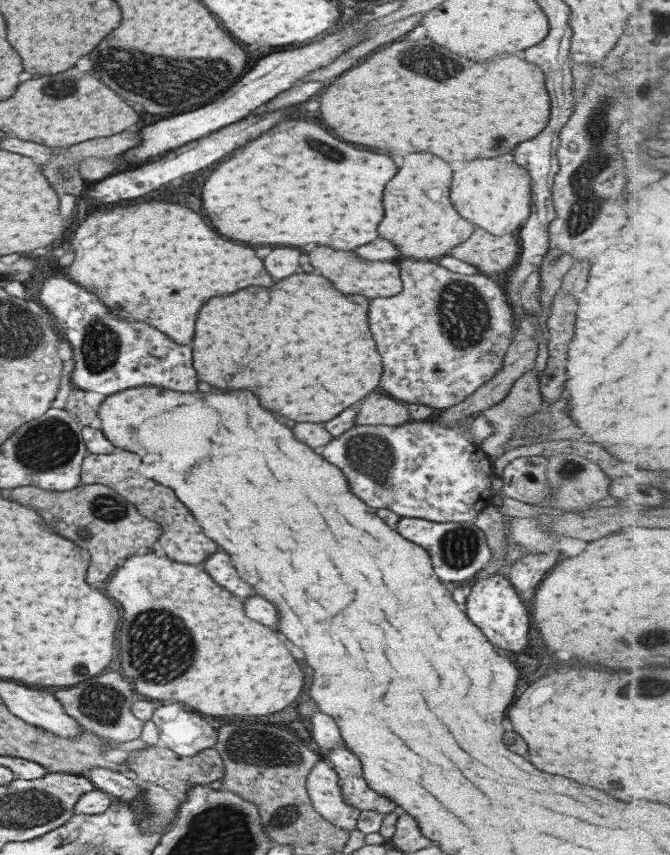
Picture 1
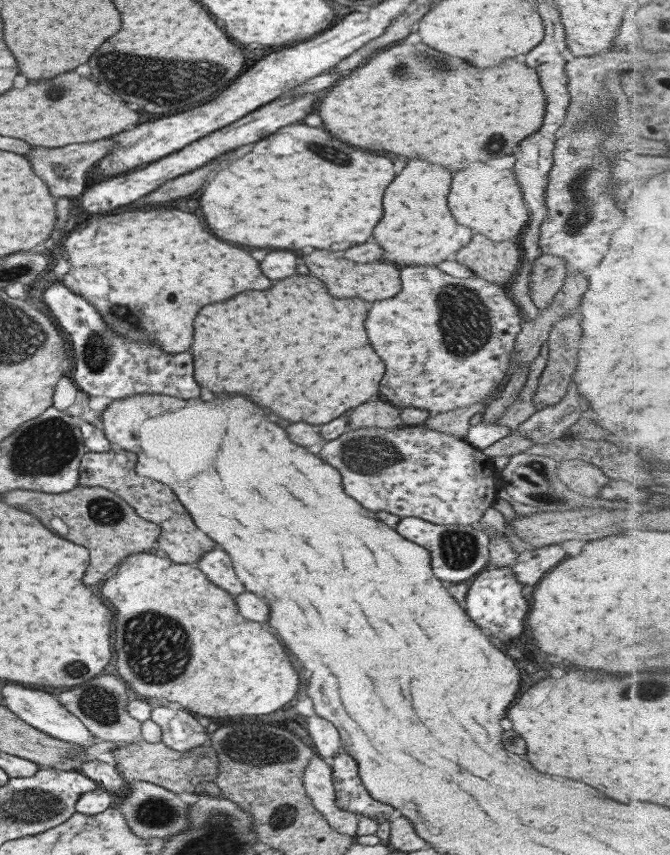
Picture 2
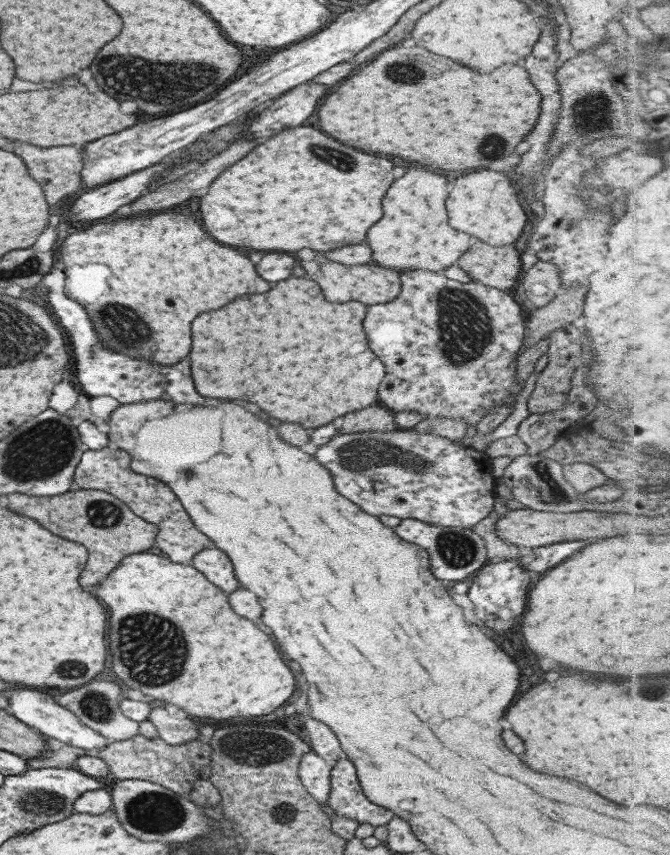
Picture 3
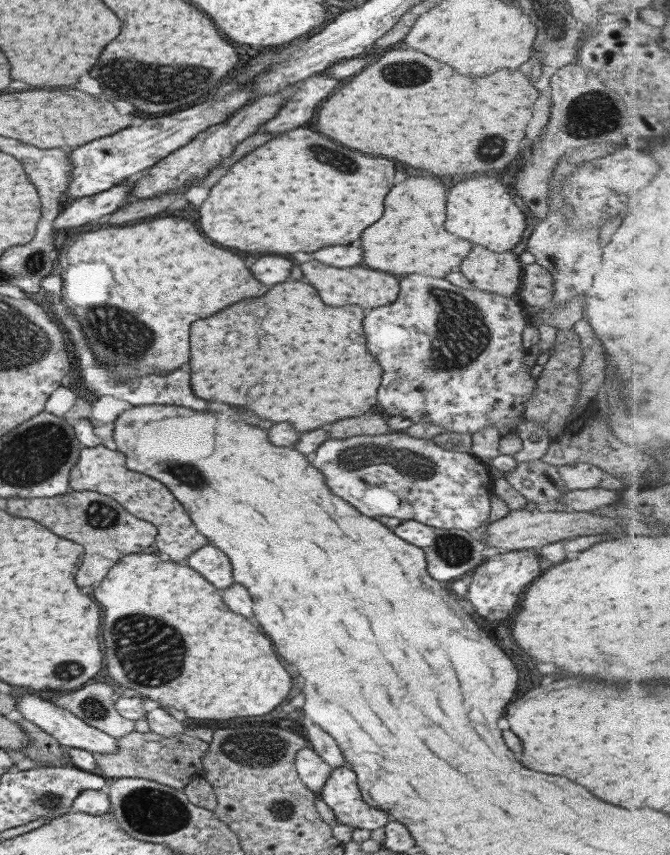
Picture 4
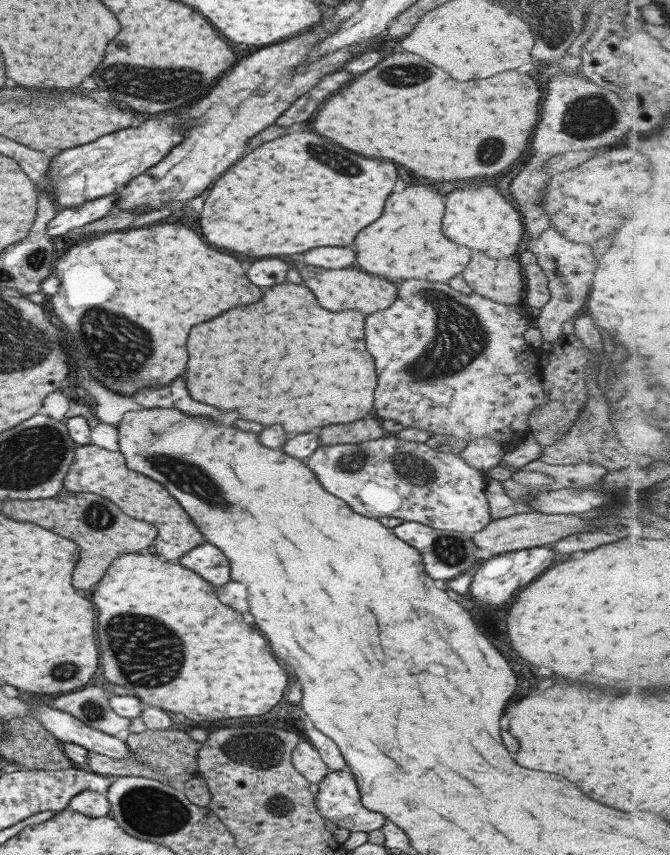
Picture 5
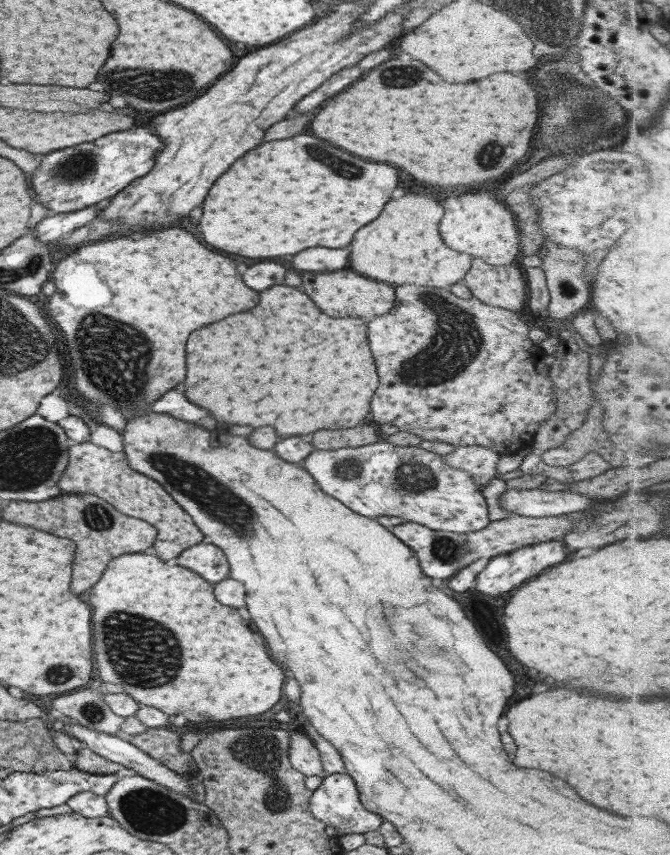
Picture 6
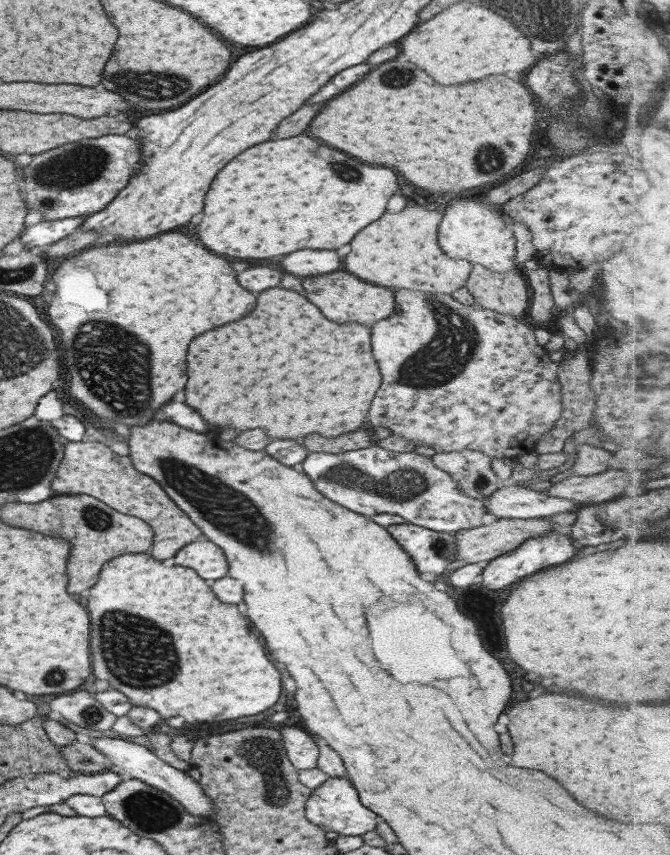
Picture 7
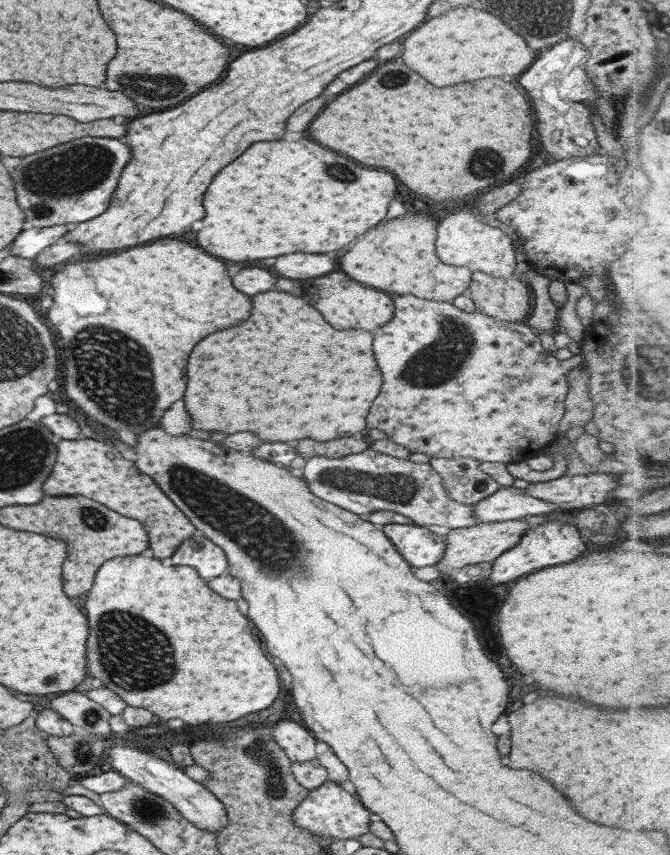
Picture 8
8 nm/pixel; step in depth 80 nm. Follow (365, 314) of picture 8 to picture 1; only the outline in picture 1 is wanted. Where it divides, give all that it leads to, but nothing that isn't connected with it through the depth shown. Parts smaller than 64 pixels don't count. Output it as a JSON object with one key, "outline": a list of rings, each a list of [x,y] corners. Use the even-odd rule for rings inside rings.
{"outline":[[[325,246],[313,248],[307,254],[307,258],[309,258],[309,264],[315,268],[315,272],[325,276],[333,284],[333,288],[343,292],[343,294],[361,294],[370,300],[375,297],[393,296],[402,289],[397,261],[395,264],[391,264],[391,262],[367,262],[367,260],[357,258],[353,252],[339,252],[339,250],[331,250]]]}

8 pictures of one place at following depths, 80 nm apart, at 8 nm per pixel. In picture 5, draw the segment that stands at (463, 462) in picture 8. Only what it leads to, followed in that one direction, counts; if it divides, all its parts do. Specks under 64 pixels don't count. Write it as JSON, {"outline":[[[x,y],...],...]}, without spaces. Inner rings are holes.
{"outline":[[[492,438],[470,440],[465,448],[458,452],[467,466],[472,466],[483,475],[486,475],[486,472],[490,468],[498,465],[504,453],[505,450],[503,450],[501,445]]]}

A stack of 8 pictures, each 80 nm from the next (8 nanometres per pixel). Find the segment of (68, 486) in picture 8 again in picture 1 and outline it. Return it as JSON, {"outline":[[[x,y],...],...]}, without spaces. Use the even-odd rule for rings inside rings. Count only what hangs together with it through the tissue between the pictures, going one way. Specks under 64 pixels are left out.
{"outline":[[[115,450],[109,454],[87,452],[80,464],[80,484],[107,485],[130,502],[141,516],[161,525],[162,533],[156,541],[165,557],[175,562],[200,566],[201,560],[204,561],[209,554],[217,552],[217,546],[207,536],[203,536],[197,522],[191,518],[187,508],[173,496],[169,488],[148,480],[137,471],[139,464],[137,454],[124,450]]]}

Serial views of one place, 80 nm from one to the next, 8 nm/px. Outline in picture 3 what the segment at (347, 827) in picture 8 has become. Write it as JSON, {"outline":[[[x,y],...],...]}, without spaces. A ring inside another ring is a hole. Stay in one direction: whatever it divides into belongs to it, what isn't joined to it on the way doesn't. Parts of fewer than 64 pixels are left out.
{"outline":[[[343,756],[330,767],[330,791],[326,804],[339,817],[350,818],[357,823],[364,822],[374,828],[385,825],[393,818],[393,812],[365,798],[353,764],[349,760],[343,760]]]}

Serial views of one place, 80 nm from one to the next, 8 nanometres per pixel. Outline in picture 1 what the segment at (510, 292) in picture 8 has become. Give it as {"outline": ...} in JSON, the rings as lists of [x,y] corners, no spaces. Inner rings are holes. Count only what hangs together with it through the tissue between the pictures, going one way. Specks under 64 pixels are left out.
{"outline":[[[479,228],[470,237],[454,246],[448,255],[477,267],[480,274],[493,278],[509,271],[518,258],[519,246],[515,233],[493,236]]]}

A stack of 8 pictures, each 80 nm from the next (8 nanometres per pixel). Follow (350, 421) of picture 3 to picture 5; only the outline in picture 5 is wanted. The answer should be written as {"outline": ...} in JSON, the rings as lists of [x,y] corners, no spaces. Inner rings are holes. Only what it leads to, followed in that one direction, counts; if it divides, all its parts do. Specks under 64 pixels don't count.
{"outline":[[[375,417],[369,420],[357,420],[351,424],[325,426],[319,430],[320,444],[357,444],[377,440],[383,434],[380,420]]]}

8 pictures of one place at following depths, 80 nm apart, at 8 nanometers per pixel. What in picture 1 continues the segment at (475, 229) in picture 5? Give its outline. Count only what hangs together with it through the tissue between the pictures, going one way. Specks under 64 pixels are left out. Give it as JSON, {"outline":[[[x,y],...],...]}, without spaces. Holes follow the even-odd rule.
{"outline":[[[475,158],[459,172],[453,172],[449,200],[461,218],[493,236],[515,233],[529,216],[529,176],[513,162],[501,164],[489,158]]]}

